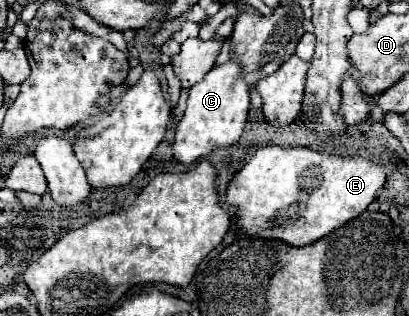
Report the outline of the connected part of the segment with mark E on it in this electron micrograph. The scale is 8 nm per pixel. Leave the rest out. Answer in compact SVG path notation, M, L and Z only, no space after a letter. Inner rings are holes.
M263 146L229 182L225 204L237 208L241 234L307 246L367 210L383 184L385 168L367 158L343 158L303 146Z

